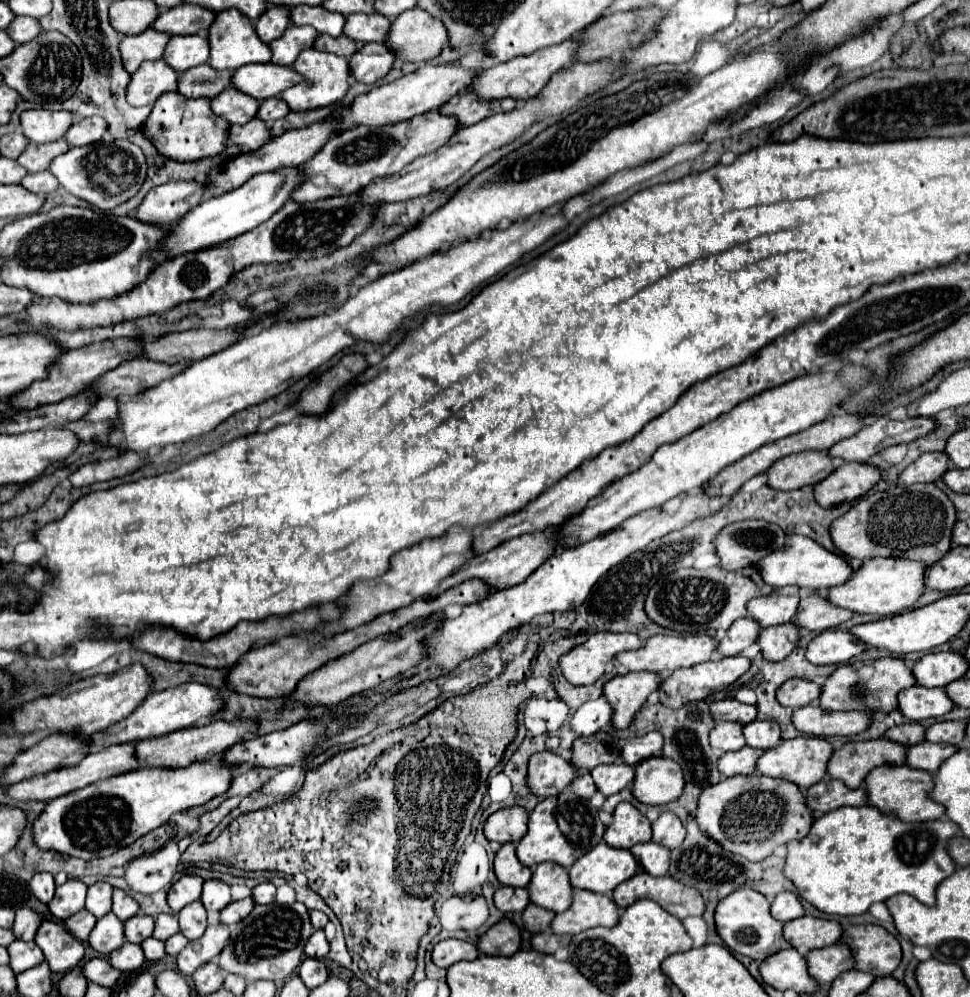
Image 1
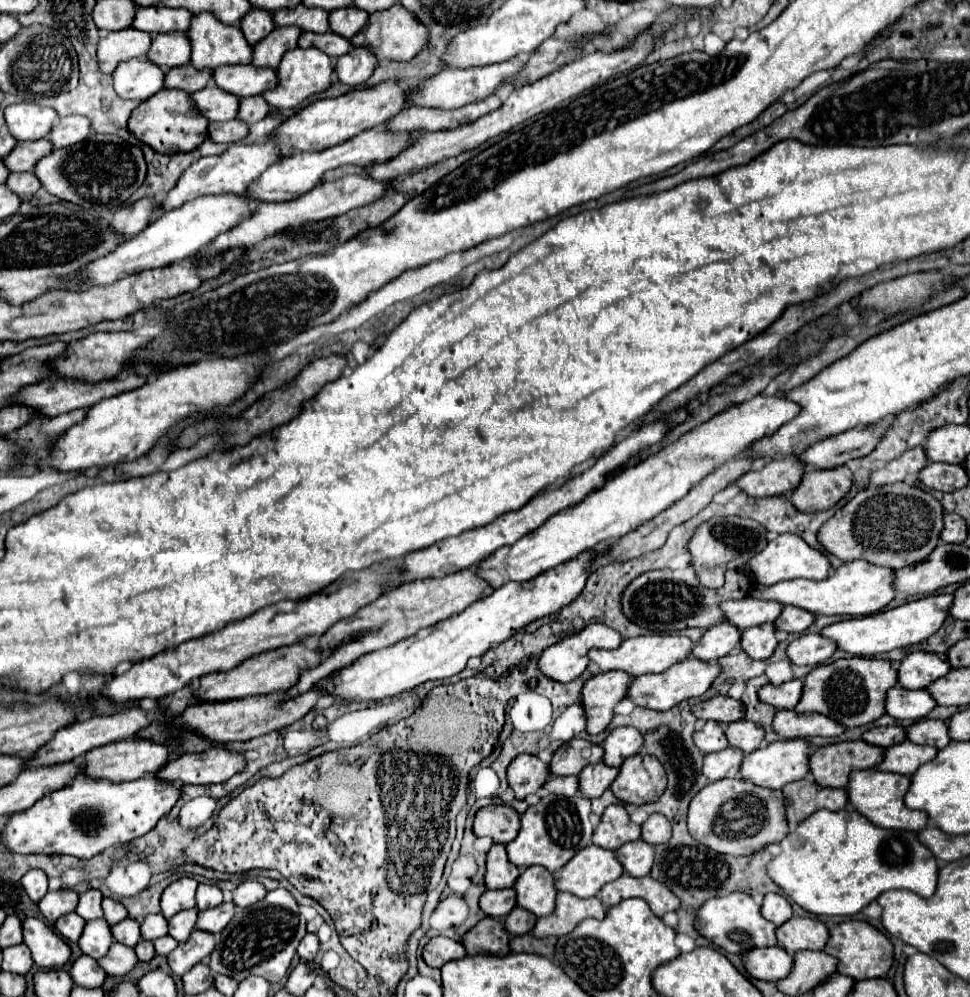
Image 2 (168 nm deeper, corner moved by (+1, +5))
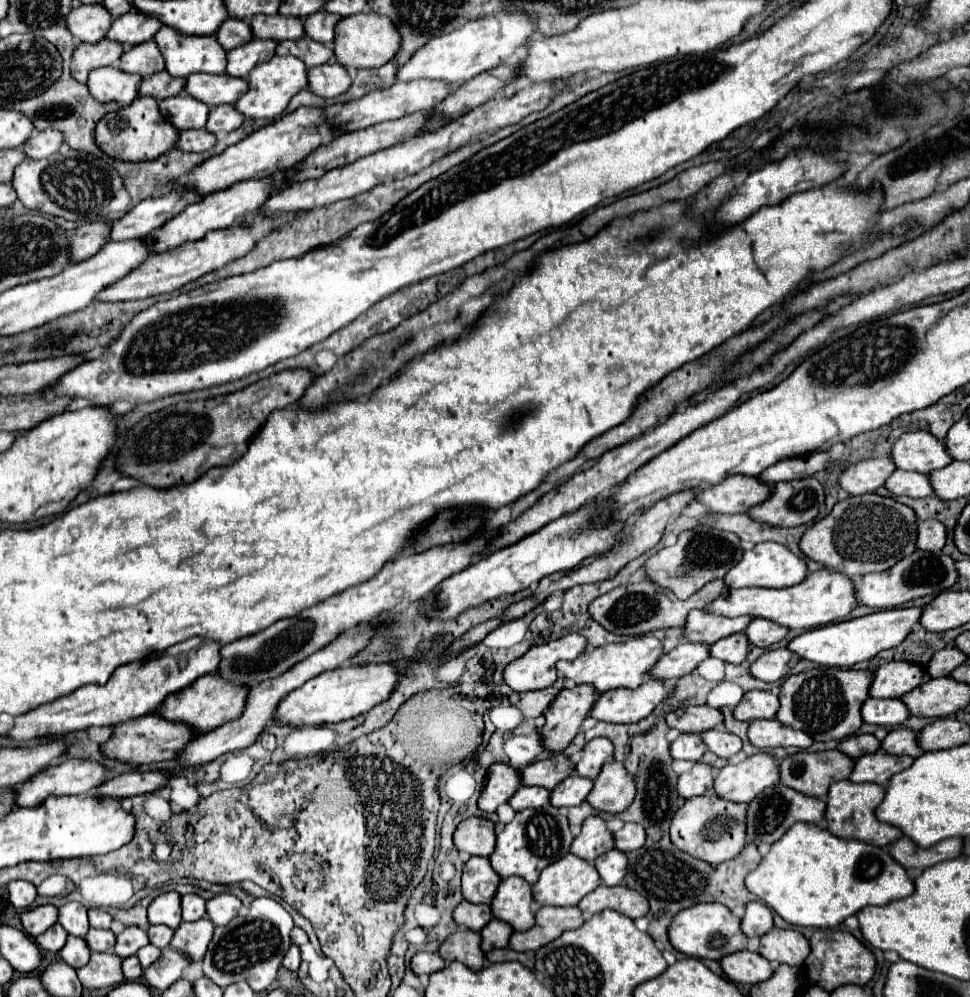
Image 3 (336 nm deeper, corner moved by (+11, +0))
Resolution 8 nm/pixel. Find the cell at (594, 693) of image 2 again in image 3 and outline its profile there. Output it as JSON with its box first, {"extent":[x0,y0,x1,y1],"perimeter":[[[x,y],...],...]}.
{"extent":[539,685,597,753],"perimeter":[[[589,685],[563,689],[553,699],[553,705],[545,711],[545,725],[539,729],[543,747],[547,751],[561,753],[577,735],[577,729],[587,717],[595,699],[597,691]]]}

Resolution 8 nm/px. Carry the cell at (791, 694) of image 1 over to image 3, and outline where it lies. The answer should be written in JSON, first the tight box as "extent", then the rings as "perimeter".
{"extent":[733,691,779,721],"perimeter":[[[747,691],[739,705],[733,709],[733,717],[739,721],[755,721],[767,719],[767,715],[775,715],[779,709],[779,699],[771,691]]]}

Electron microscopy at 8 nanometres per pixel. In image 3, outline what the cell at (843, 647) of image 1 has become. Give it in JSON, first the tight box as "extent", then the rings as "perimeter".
{"extent":[751,649,799,681],"perimeter":[[[775,649],[775,651],[765,651],[753,665],[751,665],[751,675],[761,681],[779,681],[789,675],[791,665],[797,663],[799,657],[791,653],[789,649]]]}

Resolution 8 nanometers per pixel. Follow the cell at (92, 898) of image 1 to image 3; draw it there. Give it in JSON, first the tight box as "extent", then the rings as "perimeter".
{"extent":[59,903,89,937],"perimeter":[[[65,903],[59,907],[59,919],[61,927],[75,937],[85,937],[89,931],[87,923],[87,909],[81,903]]]}

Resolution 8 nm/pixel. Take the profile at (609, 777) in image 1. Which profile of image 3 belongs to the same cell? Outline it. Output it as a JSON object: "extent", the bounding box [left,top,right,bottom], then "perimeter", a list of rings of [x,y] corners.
{"extent":[549,777,593,807],"perimeter":[[[565,777],[549,795],[549,803],[553,807],[575,807],[585,801],[589,791],[593,789],[593,781],[585,777]]]}

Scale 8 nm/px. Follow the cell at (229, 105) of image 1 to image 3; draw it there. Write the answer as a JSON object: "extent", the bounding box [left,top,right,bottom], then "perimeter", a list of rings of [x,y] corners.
{"extent":[159,95,209,131],"perimeter":[[[189,95],[167,97],[167,99],[159,101],[159,109],[161,109],[163,117],[171,125],[175,125],[175,129],[179,129],[179,131],[205,127],[205,121],[209,115],[209,107],[197,99],[191,99]]]}

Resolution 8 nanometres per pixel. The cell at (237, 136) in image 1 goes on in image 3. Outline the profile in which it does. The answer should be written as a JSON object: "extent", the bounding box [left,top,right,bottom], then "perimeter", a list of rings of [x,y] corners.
{"extent":[175,129,217,151],"perimeter":[[[199,129],[199,131],[179,131],[175,149],[181,149],[181,151],[209,151],[215,143],[217,143],[215,135],[205,131],[205,129]]]}

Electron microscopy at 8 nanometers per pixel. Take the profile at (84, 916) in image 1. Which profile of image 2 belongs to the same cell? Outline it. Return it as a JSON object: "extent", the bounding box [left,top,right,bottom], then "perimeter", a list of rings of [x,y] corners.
{"extent":[55,912,85,942],"perimeter":[[[77,912],[65,914],[55,922],[55,930],[59,930],[59,934],[69,942],[77,942],[79,936],[83,934],[83,928],[85,928],[85,920]]]}

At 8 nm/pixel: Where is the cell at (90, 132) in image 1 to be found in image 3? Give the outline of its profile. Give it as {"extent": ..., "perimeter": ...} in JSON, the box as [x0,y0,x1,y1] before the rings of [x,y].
{"extent":[23,131,63,159],"perimeter":[[[35,131],[29,141],[25,141],[23,145],[23,153],[29,157],[29,159],[45,159],[53,153],[57,153],[57,149],[61,147],[63,143],[63,135],[59,131]]]}

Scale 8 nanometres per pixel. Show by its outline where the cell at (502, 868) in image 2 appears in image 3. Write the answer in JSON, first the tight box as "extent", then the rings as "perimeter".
{"extent":[461,857,501,903],"perimeter":[[[469,857],[463,867],[461,893],[469,903],[489,903],[501,883],[501,877],[493,871],[489,859]]]}

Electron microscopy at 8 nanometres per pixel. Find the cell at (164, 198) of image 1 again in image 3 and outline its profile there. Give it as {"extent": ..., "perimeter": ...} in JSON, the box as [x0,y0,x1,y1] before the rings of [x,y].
{"extent":[69,223,109,263],"perimeter":[[[85,223],[69,239],[69,257],[73,257],[73,263],[85,261],[93,257],[105,241],[109,241],[109,223]]]}

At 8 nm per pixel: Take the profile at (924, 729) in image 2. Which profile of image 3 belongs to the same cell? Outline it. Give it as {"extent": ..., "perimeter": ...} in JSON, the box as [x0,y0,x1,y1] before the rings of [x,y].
{"extent":[881,729,923,757],"perimeter":[[[895,729],[887,733],[887,737],[881,741],[881,751],[889,755],[909,755],[919,757],[923,749],[917,745],[917,733],[909,729]]]}

